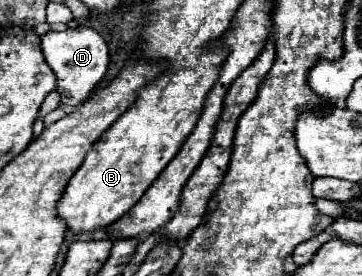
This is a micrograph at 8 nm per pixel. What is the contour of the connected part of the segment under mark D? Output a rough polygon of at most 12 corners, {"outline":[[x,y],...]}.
{"outline":[[88,26],[42,36],[66,106],[82,104],[108,68]]}

